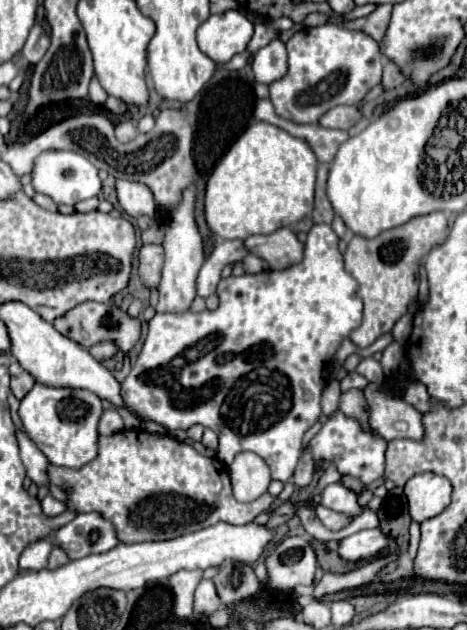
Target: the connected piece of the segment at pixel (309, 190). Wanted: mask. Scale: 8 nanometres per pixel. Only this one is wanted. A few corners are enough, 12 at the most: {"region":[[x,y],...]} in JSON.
{"region":[[250,124],[206,184],[224,240],[310,216],[318,158]]}

